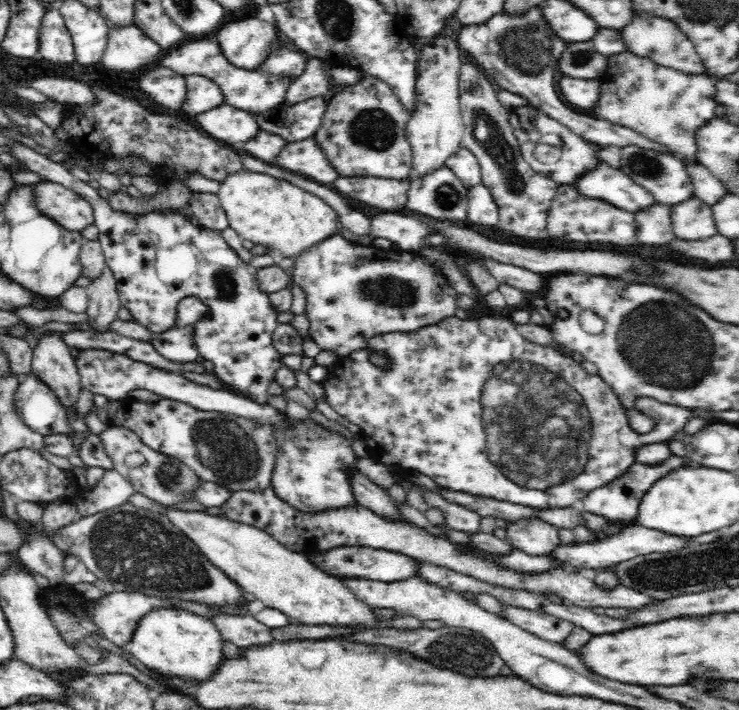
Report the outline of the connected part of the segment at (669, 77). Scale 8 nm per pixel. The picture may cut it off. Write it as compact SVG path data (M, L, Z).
M630 51L608 56L607 60L608 82L602 84L598 106L594 106L592 112L598 118L632 128L652 142L663 144L669 152L694 158L696 162L696 130L712 118L717 118L714 110L718 79L708 74L689 75L636 56Z

